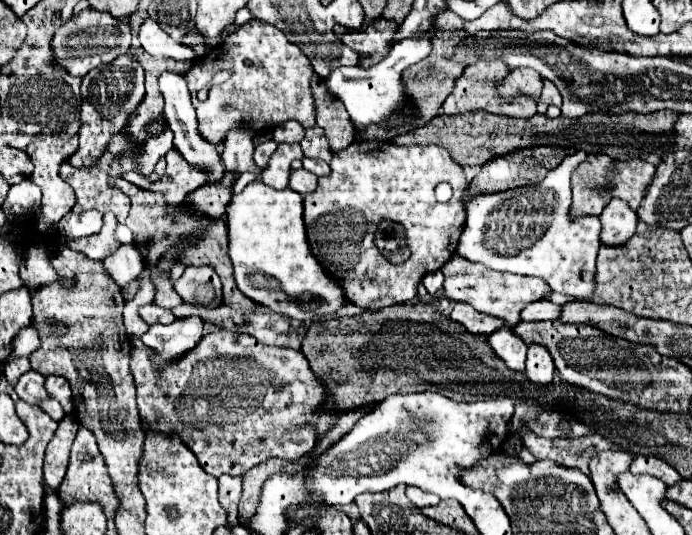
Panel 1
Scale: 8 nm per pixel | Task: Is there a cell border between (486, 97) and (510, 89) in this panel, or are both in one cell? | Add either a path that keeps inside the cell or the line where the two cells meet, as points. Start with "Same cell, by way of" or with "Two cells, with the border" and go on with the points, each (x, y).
Two cells, with the border (509, 69), (507, 76), (494, 82), (493, 87), (498, 96), (506, 102), (513, 102), (518, 96), (524, 95), (529, 96), (539, 104)

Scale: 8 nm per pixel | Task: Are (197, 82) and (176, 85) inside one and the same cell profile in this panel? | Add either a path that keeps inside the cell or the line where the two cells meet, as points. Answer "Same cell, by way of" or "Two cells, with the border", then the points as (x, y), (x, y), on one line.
Two cells, with the border (183, 73), (191, 94), (194, 110), (196, 111), (198, 132), (206, 142), (220, 148)

